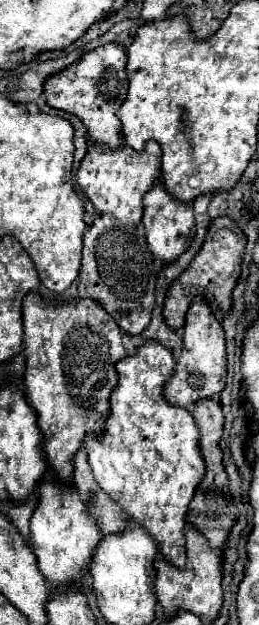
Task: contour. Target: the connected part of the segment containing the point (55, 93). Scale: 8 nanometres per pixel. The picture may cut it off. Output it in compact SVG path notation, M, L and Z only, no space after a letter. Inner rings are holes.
M104 44L80 56L78 62L52 74L44 82L44 96L48 106L76 114L88 128L92 142L102 142L110 148L122 144L122 122L116 112L126 100L128 74L126 74L126 52L120 44Z

